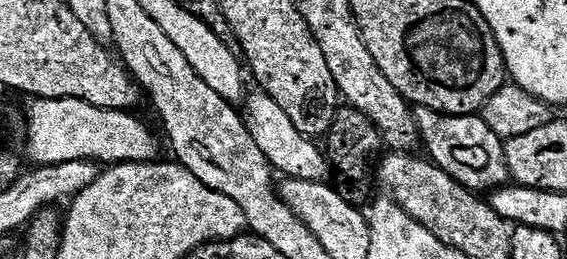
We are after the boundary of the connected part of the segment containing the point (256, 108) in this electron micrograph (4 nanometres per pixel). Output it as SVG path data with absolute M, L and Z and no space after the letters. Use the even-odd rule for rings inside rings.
M254 90L243 103L243 115L245 124L249 126L251 137L255 137L255 145L263 149L263 157L267 157L269 166L274 172L291 179L302 179L303 181L322 182L326 178L325 174L330 174L331 167L326 156L316 147L314 140L308 135L299 133L295 129L291 117L279 109L279 105L264 91Z

